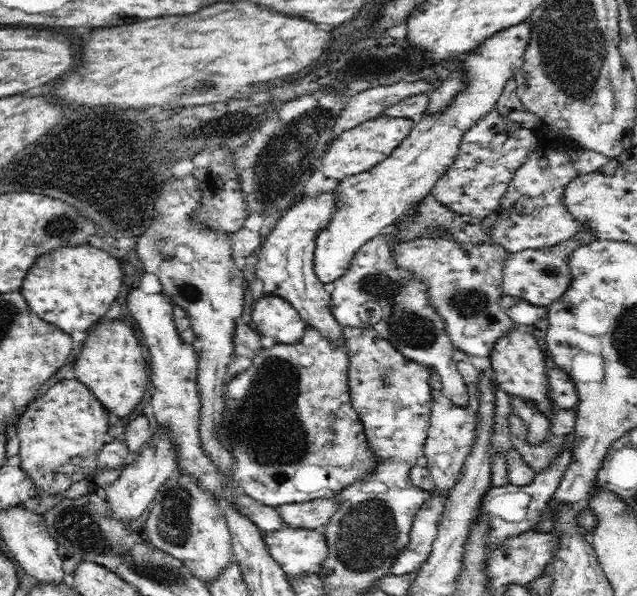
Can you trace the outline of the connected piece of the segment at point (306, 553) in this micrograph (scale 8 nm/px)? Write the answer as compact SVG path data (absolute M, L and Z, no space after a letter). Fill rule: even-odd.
M285 526L277 531L263 532L264 542L270 556L283 568L287 580L296 578L301 574L315 573L318 575L328 554L328 543L322 529L291 529Z

